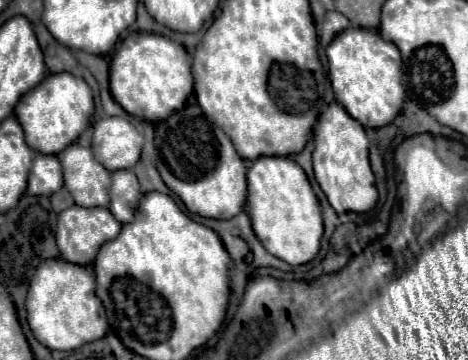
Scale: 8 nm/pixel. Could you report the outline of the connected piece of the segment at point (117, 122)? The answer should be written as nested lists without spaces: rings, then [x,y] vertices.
[[[105,117],[95,123],[91,151],[107,171],[131,169],[141,155],[143,137],[121,117]]]

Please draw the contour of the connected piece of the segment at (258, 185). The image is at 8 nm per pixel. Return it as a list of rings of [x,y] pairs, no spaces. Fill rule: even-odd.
[[[262,156],[247,171],[247,205],[253,231],[263,247],[289,265],[311,261],[319,253],[323,237],[323,219],[319,201],[311,189],[305,171],[288,156]]]

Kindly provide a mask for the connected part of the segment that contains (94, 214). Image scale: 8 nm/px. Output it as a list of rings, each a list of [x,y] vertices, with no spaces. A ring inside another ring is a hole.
[[[73,205],[73,207],[65,209],[63,213],[59,213],[59,219],[57,219],[55,237],[57,237],[59,253],[65,261],[79,263],[79,265],[91,265],[97,251],[99,251],[99,247],[105,241],[115,239],[119,235],[119,229],[121,229],[121,223],[111,215],[111,211],[107,207],[87,209],[87,207]]]

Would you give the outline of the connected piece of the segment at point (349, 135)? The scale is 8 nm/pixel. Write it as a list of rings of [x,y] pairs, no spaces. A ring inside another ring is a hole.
[[[329,103],[329,107],[321,113],[319,121],[313,127],[313,171],[319,187],[327,195],[331,207],[337,213],[369,211],[377,203],[375,177],[369,165],[369,141],[359,121],[355,121],[343,105]]]

